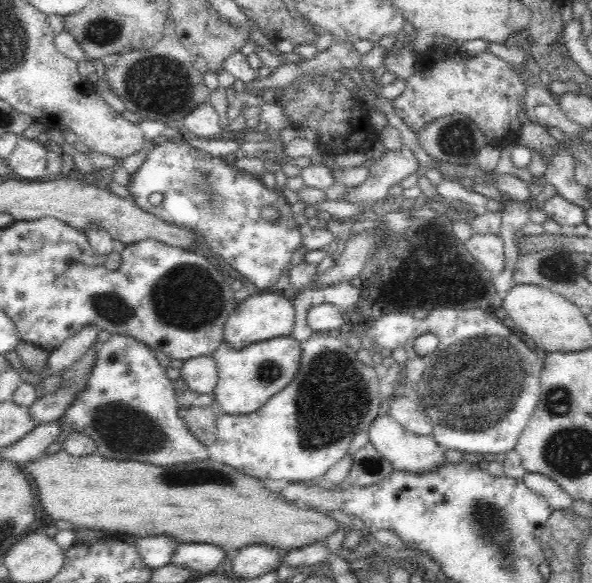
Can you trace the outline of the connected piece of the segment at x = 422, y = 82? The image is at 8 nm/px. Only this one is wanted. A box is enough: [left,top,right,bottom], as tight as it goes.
[393,49,526,143]

